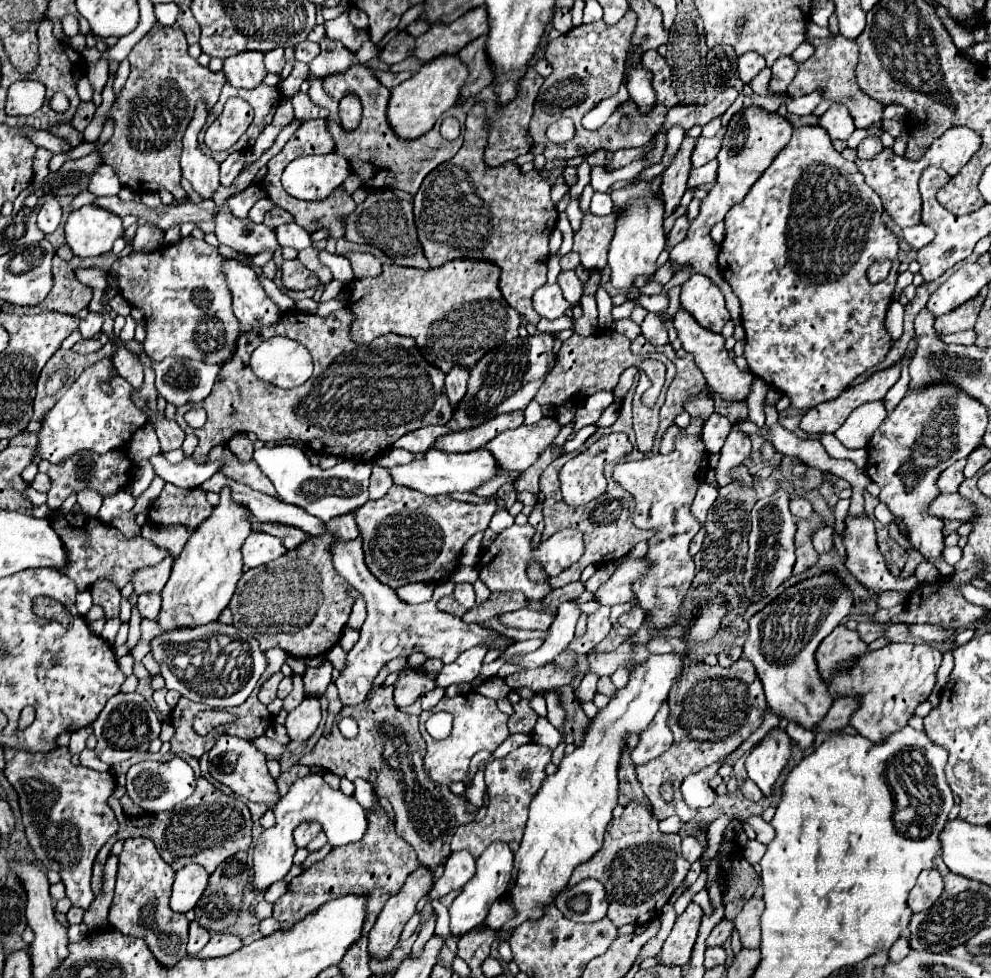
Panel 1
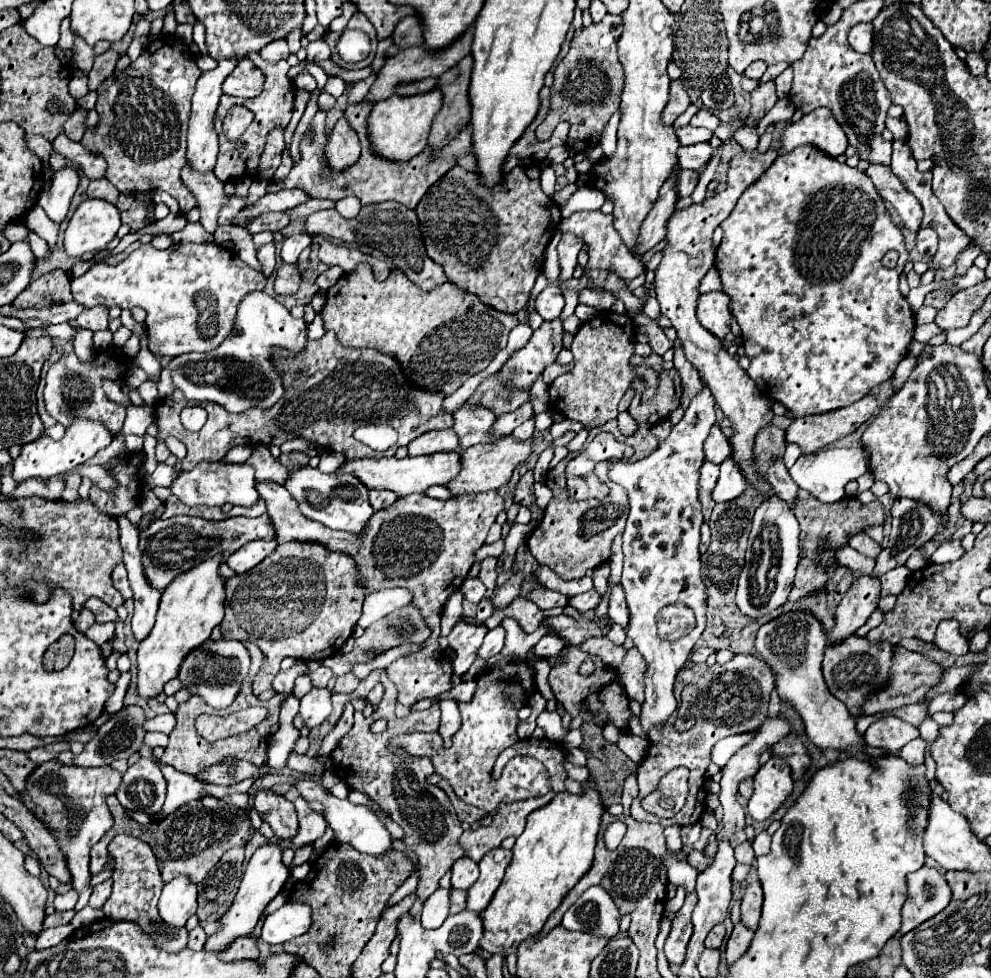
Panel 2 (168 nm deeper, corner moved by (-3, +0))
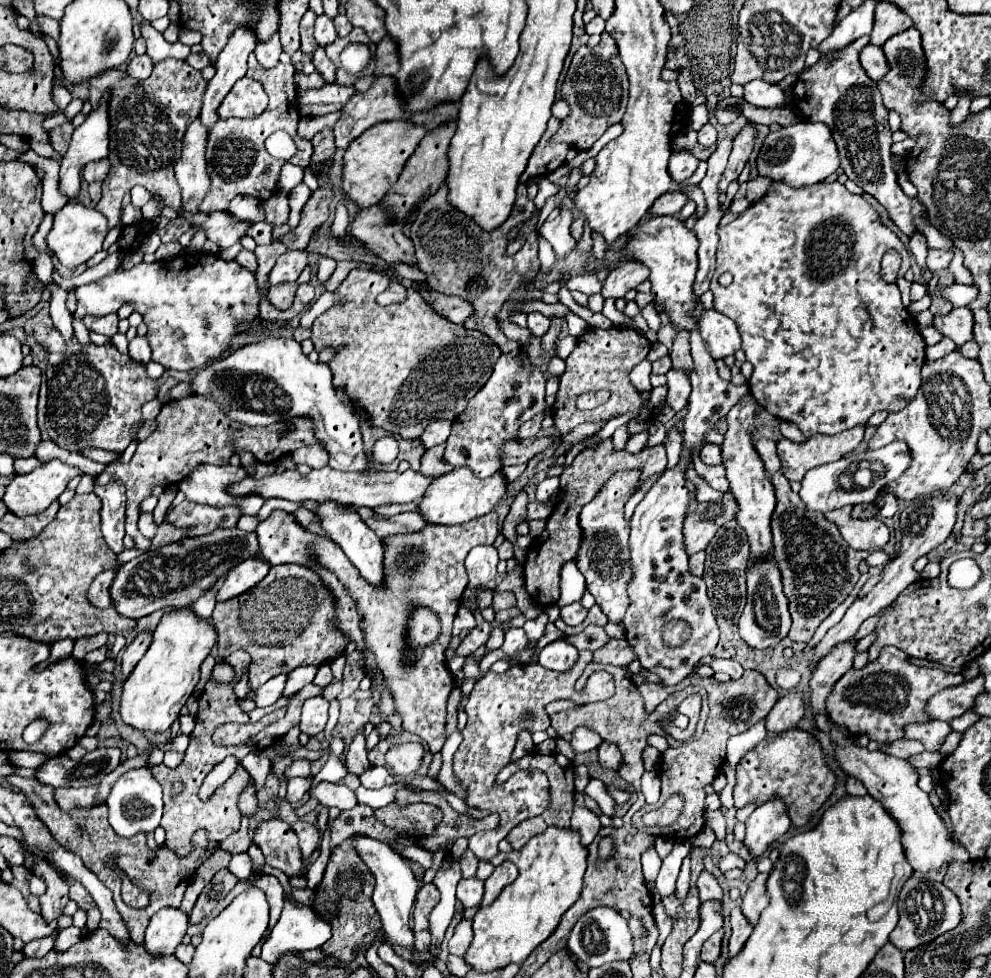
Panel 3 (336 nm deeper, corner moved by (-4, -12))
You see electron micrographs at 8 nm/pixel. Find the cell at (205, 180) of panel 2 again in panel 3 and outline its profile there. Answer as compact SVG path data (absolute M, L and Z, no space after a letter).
M199 119L191 121L191 127L187 127L187 135L183 135L181 159L179 163L175 163L175 177L183 191L183 205L191 213L197 213L199 203L209 191L205 143L207 143L207 127L203 127Z

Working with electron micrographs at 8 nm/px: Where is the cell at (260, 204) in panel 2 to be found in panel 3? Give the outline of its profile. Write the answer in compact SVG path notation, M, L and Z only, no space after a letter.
M211 211L209 219L205 223L201 223L201 225L197 225L197 227L205 231L209 241L217 243L221 249L227 249L233 243L241 241L241 237L251 227L251 223L239 221L239 219L223 213L223 211Z

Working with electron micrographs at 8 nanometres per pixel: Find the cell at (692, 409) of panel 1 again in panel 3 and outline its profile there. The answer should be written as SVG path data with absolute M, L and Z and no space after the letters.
M679 331L675 335L673 349L671 349L671 361L673 361L673 369L685 369L687 373L691 373L693 359L689 353L689 333L687 331Z

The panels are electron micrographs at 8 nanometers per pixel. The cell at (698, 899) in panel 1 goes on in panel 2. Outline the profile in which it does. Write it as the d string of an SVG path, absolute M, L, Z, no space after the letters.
M666 855L664 857L664 865L668 867L668 881L676 889L678 887L684 887L686 895L694 891L694 883L696 883L696 877L698 877L698 871L694 867L690 867L688 863L676 861L672 855Z

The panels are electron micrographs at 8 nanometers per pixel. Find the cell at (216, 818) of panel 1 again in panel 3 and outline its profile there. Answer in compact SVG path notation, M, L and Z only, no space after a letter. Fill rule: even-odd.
M7 777L11 785L19 787L23 793L27 793L29 801L33 803L33 807L37 809L37 815L39 819L49 827L51 835L55 835L55 839L59 839L59 843L63 843L63 847L67 847L67 851L79 855L85 863L85 867L89 871L93 871L103 883L105 887L109 887L113 891L113 901L117 905L117 911L121 913L127 929L131 931L131 941L141 945L143 943L143 937L145 937L145 929L149 925L149 919L153 913L157 913L159 909L163 907L179 907L181 905L181 899L183 899L183 893L189 885L189 879L193 877L193 867L197 863L197 859L201 857L201 853L205 853L207 849L207 837L205 837L205 831L197 831L193 835L193 853L185 859L179 859L173 851L169 851L167 847L159 847L159 851L155 853L155 859L149 861L149 849L145 845L145 835L133 835L129 839L125 837L119 837L109 821L107 821L107 807L105 805L97 805L97 807L91 807L91 809L75 809L75 811L65 811L55 803L55 791L47 785L41 785L39 781L35 779L23 779L23 777ZM109 863L111 863L111 869L119 869L123 871L125 875L129 875L129 879L143 891L147 891L151 895L149 899L149 905L145 909L129 909L121 895L117 895L117 889L115 889L115 881L113 877L109 877Z

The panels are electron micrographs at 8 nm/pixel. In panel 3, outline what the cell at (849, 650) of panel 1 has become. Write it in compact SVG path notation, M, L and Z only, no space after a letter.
M885 647L875 663L865 669L851 669L839 683L831 697L827 699L827 715L835 725L845 727L851 737L865 733L871 741L893 743L903 737L903 729L911 723L927 723L931 717L925 713L927 699L941 689L965 683L963 675L949 673L943 669L917 667L913 665L901 649Z

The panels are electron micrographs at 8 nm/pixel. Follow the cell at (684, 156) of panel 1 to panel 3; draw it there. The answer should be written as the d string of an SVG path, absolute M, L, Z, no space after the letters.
M625 259L603 281L601 295L603 295L603 299L619 299L619 297L625 297L625 293L629 289L635 289L639 283L643 283L647 279L649 279L649 269L647 267L643 267L637 261Z

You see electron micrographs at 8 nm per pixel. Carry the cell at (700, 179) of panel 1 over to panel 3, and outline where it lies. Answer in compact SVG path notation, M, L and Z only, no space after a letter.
M667 191L663 193L653 205L649 215L675 215L687 203L687 195L681 191Z

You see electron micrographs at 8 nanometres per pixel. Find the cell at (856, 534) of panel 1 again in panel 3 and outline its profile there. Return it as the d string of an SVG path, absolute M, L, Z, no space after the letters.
M847 641L837 645L835 651L831 651L819 661L817 671L809 681L809 687L811 687L809 703L813 709L813 717L819 713L825 713L827 695L831 695L831 687L851 669L853 657L855 657L855 643Z

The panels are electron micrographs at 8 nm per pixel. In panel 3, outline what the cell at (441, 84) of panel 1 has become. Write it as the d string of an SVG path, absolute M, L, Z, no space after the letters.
M389 121L377 123L375 127L367 129L359 139L351 141L343 155L343 183L341 191L359 207L367 209L383 199L389 187L397 181L405 161L411 157L419 141L427 131L411 121Z

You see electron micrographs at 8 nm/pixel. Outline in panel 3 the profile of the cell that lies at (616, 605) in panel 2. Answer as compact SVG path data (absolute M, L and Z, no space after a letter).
M639 469L617 471L597 493L597 497L587 503L579 513L579 525L583 527L583 543L579 547L579 555L575 563L579 571L585 575L587 591L595 597L601 611L609 617L609 621L619 623L627 611L627 583L631 581L631 565L629 565L629 521L623 515L623 507L627 499L635 493L637 481L641 479Z

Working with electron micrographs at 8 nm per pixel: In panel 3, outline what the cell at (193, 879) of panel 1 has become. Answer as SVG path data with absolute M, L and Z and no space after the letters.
M165 907L157 911L151 917L149 927L145 931L145 943L143 943L145 951L149 951L155 957L173 955L185 935L187 923L189 923L189 917L181 909Z

